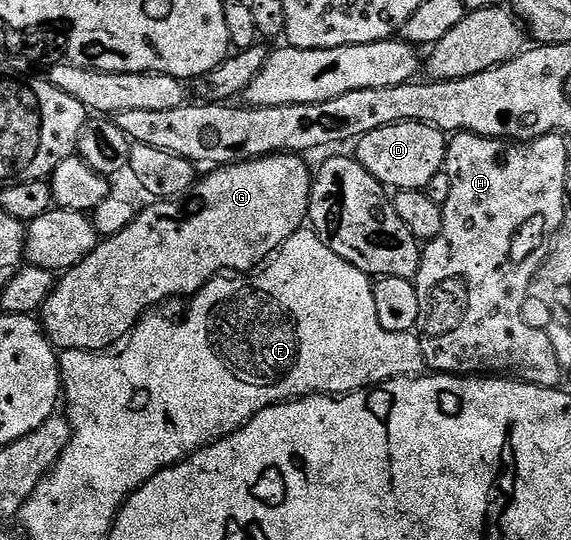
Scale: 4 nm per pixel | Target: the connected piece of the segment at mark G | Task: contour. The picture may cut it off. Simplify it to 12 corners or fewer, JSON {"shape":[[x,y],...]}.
{"shape":[[296,153],[217,166],[59,276],[38,318],[107,352],[309,222]]}

